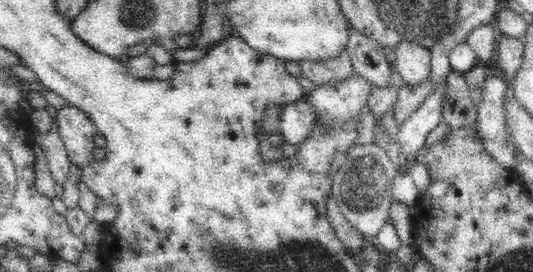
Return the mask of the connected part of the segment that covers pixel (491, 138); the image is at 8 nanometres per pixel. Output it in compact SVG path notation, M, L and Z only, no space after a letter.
M488 76L481 87L481 102L477 104L477 128L483 137L485 150L502 166L513 166L513 152L507 146L504 126L504 95L507 86L502 78Z

